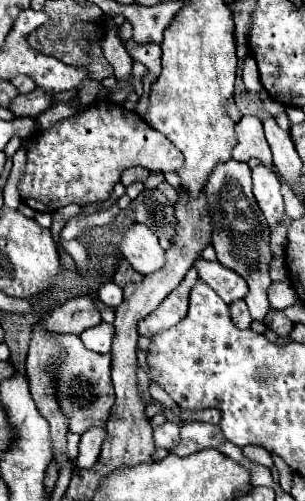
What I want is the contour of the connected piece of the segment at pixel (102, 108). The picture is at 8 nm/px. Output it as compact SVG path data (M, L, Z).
M95 101L49 129L37 129L29 143L19 197L27 207L41 213L55 213L71 203L89 205L109 199L109 191L129 167L141 165L165 173L177 171L183 163L181 151L163 133L157 133L137 113L125 111L123 105L113 101Z

